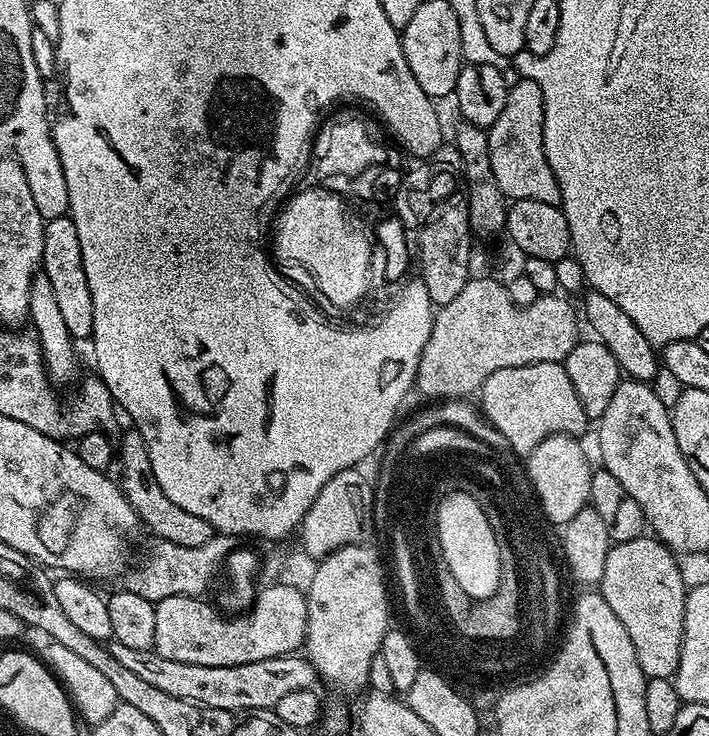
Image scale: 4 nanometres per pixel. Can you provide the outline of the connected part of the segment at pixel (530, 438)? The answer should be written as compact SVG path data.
M538 362L494 370L480 387L478 399L484 420L506 438L507 447L516 451L515 455L520 458L527 458L538 442L551 436L579 437L580 431L590 424L563 363Z

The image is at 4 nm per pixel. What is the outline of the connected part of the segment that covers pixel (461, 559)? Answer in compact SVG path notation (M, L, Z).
M460 491L441 500L436 510L435 538L450 572L470 599L489 600L499 592L502 579L498 542L482 506L473 496Z

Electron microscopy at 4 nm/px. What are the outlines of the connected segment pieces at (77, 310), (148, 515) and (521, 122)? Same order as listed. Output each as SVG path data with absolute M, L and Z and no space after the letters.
M71 215L59 216L47 221L42 238L42 273L50 280L59 305L59 312L70 330L73 341L87 341L94 330L94 298L90 298L90 282L86 282L86 270L82 266L82 242L78 242L78 226L74 226Z
M129 430L121 440L118 440L118 468L119 464L120 489L140 517L141 525L145 529L148 527L156 540L174 542L174 546L206 546L206 542L210 542L214 535L210 522L206 522L206 518L197 518L195 514L182 510L182 506L170 502L162 486L158 486L158 478L154 478L154 466L150 466L150 450L146 450L146 442L140 432Z
M521 79L508 90L506 106L498 114L498 122L487 129L490 142L490 170L498 178L498 186L509 201L533 200L560 204L560 183L550 170L544 149L544 99L542 86L533 80Z

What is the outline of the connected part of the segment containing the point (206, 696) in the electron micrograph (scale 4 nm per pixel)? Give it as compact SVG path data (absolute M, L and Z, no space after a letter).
M113 643L110 649L114 658L118 658L118 662L122 662L122 666L128 667L132 673L138 674L142 682L150 682L150 686L170 694L170 698L190 700L203 708L275 709L278 698L293 690L312 688L318 680L315 666L300 654L275 656L262 662L246 662L242 666L198 666L190 662L174 662L174 658L162 658L152 652L134 650L131 646L118 643Z

